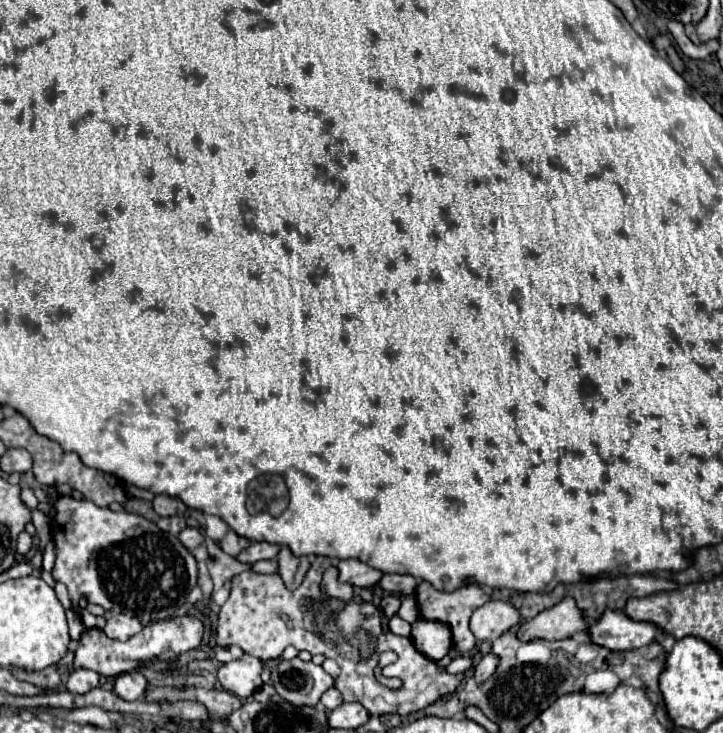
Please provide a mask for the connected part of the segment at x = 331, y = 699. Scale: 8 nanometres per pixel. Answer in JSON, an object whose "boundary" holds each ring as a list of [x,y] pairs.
{"boundary":[[[328,688],[328,690],[322,694],[320,702],[322,702],[328,710],[334,710],[334,708],[338,708],[338,706],[342,704],[342,694],[340,694],[336,688]]]}

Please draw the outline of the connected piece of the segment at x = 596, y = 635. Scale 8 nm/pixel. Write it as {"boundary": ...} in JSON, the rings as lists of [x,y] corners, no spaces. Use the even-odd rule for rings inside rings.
{"boundary":[[[606,610],[598,622],[590,626],[592,642],[608,650],[632,650],[664,640],[664,632],[652,622],[636,622],[624,612]]]}

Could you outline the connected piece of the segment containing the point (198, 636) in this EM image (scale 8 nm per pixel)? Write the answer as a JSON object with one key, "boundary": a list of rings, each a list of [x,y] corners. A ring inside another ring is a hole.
{"boundary":[[[176,616],[170,620],[150,622],[140,634],[132,636],[126,642],[108,638],[100,628],[88,628],[84,630],[80,638],[80,646],[74,654],[72,668],[88,668],[102,676],[116,678],[122,672],[130,672],[132,668],[138,668],[144,662],[150,660],[170,660],[182,652],[188,652],[196,646],[200,646],[204,634],[204,624],[194,616]]]}

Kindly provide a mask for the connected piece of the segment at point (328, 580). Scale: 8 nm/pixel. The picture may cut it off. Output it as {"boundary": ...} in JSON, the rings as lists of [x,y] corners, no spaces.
{"boundary":[[[330,566],[330,568],[324,572],[322,590],[324,590],[330,598],[338,598],[338,600],[344,600],[344,602],[348,602],[348,600],[352,598],[352,586],[338,580],[338,568],[336,568],[336,566]]]}

